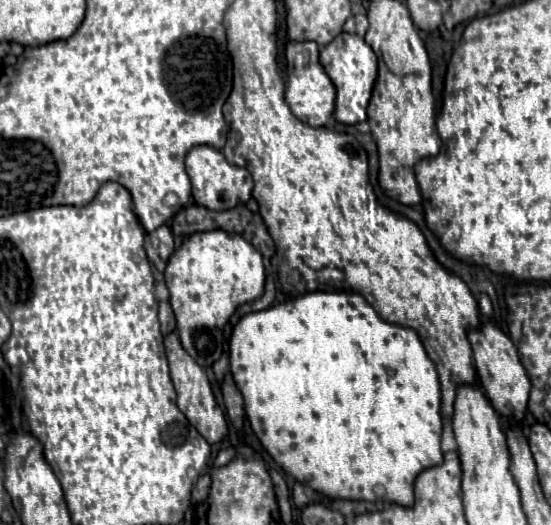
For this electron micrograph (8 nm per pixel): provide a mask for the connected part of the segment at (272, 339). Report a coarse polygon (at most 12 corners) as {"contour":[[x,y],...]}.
{"contour":[[358,293],[250,313],[252,431],[332,499],[412,507],[444,461],[414,329]]}

